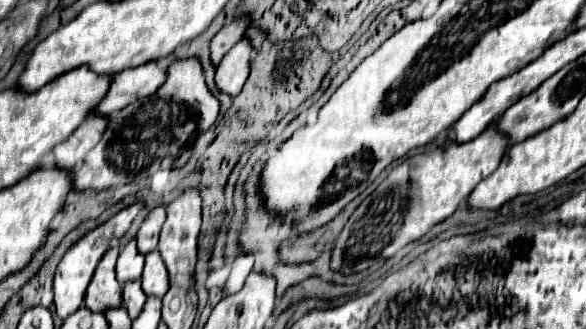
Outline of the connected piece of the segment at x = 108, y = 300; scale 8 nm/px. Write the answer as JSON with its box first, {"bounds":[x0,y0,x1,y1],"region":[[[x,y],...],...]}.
{"bounds":[85,246,123,312],"region":[[[117,246],[107,250],[107,256],[103,256],[99,268],[95,270],[91,288],[87,288],[85,304],[93,312],[107,312],[109,308],[119,308],[123,302],[123,288],[115,278],[117,256],[119,256]]]}

